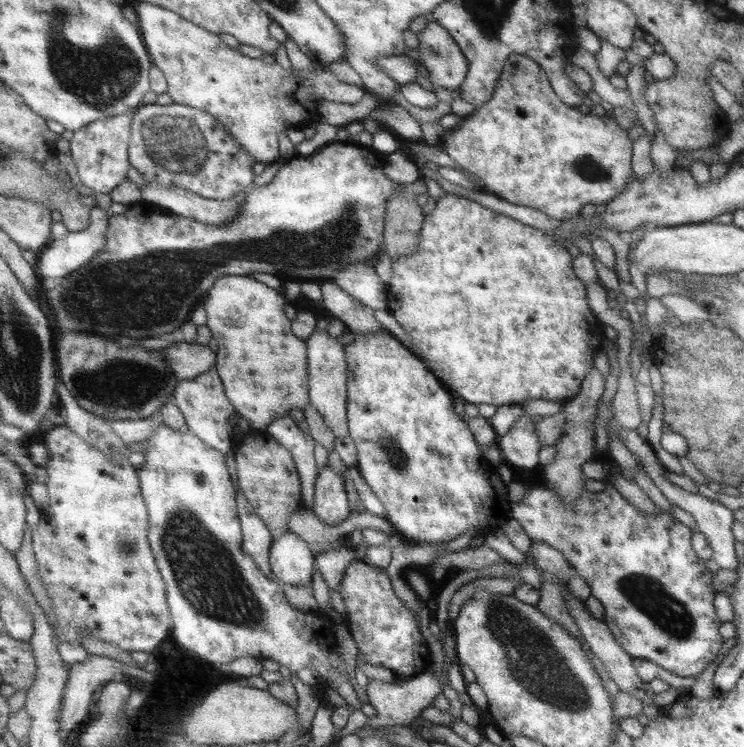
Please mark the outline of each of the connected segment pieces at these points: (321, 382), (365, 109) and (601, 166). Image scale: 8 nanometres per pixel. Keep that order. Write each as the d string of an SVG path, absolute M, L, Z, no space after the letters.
M314 330L307 342L309 404L323 416L325 423L332 429L336 437L349 434L347 417L347 384L348 364L344 358L345 346L336 341L336 337L328 334L327 330Z
M367 90L364 98L356 104L342 104L330 100L323 102L318 107L318 120L345 128L354 121L370 117L378 106L377 96Z
M512 53L503 66L499 79L495 84L495 91L491 97L476 110L473 114L468 115L463 119L463 123L454 130L448 130L445 136L440 140L443 144L444 151L446 151L450 158L453 158L460 166L469 170L472 174L476 174L484 184L499 198L520 206L528 206L534 210L540 210L550 216L554 221L560 222L568 220L575 216L581 216L581 208L585 204L606 205L609 200L618 196L629 183L632 171L632 141L628 137L628 130L620 127L615 118L608 118L608 116L596 116L596 114L582 114L577 108L572 108L569 104L562 102L555 90L552 88L550 81L547 79L547 74L542 67L529 59L527 56Z

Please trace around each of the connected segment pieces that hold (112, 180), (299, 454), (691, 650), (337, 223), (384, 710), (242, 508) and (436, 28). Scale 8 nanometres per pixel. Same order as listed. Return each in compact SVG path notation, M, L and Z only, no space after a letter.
M136 109L118 116L96 120L72 135L71 153L78 169L78 178L90 190L109 194L116 185L127 179L131 167L129 145L132 143L131 126L135 113Z
M290 416L277 418L266 430L292 454L294 464L301 478L303 508L314 506L315 482L319 468L314 456L315 440L302 431Z
M612 484L608 485L600 492L592 492L590 489L586 488L584 492L580 493L580 496L577 496L573 500L573 503L565 503L565 500L562 499L560 495L557 495L557 492L553 491L552 487L542 485L530 488L522 501L516 503L512 501L510 516L520 523L532 541L545 542L567 557L567 561L589 584L592 589L592 595L596 597L605 608L603 621L608 625L608 628L612 631L612 634L616 637L620 646L624 648L629 655L632 655L633 658L643 658L655 662L662 666L662 668L669 670L672 674L685 677L700 675L708 668L708 664L718 657L718 652L720 652L720 648L722 648L722 643L725 639L722 638L720 631L718 631L722 621L717 615L714 606L714 600L718 594L714 591L714 587L712 586L714 573L710 572L704 560L701 559L693 549L693 530L688 528L685 524L682 524L672 512L641 512L639 508L630 504Z
M344 142L330 143L319 148L313 155L296 156L295 158L289 159L285 165L282 165L282 168L278 169L276 176L268 184L251 186L247 191L247 199L243 202L239 214L229 224L223 224L222 226L212 226L198 222L197 220L178 216L156 205L152 205L148 201L141 201L138 204L131 203L122 214L111 213L106 233L107 241L101 248L101 252L93 256L92 260L82 266L82 268L77 268L67 277L65 276L60 286L56 286L54 290L46 290L46 298L50 302L50 308L54 310L54 318L58 322L60 334L62 332L88 332L92 336L102 336L102 338L106 339L126 336L126 338L141 342L147 338L156 338L167 333L173 333L176 330L180 330L184 323L191 321L191 314L198 306L204 305L209 290L213 287L213 283L221 276L250 276L251 272L256 271L275 274L283 282L299 281L302 283L305 281L332 280L341 270L346 270L350 265L358 264L359 262L368 262L373 265L383 246L385 214L387 213L386 207L388 201L397 192L401 192L401 188L403 188L403 184L386 176L384 172L386 159L387 156L385 153L376 150L373 151L373 148L362 148Z
M422 673L421 675L416 675L414 678L410 678L408 680L404 680L403 683L400 685L397 685L396 683L385 683L382 681L375 680L374 678L368 679L368 684L365 686L366 694L368 694L369 698L369 704L375 707L377 710L376 717L369 718L369 723L356 731L359 731L360 729L363 729L364 727L370 728L370 727L385 727L385 726L398 726L398 725L409 725L411 722L420 715L423 710L426 707L429 707L433 704L434 698L436 698L436 695L440 694L442 692L442 687L440 687L440 683L438 682L438 679L432 675L432 673Z
M239 488L236 492L237 511L243 530L243 551L249 554L264 572L267 577L276 581L280 586L285 587L283 582L279 582L271 571L269 559L270 549L273 543L273 536L266 523L253 510L252 504L246 495Z
M427 21L424 30L418 32L419 38L419 58L428 72L428 78L434 86L441 86L455 92L467 77L469 69L467 58L460 50L458 43L452 38L452 35L440 26L436 21Z

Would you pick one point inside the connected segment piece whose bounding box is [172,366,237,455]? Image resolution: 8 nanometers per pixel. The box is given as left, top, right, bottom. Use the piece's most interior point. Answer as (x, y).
(202, 400)

